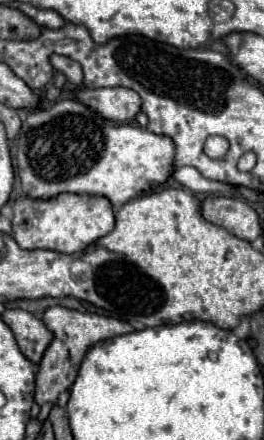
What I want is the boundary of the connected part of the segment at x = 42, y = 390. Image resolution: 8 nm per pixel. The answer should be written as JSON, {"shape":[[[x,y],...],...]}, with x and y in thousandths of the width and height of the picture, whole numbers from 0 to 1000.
{"shape":[[[178,698],[163,711],[163,734],[170,743],[201,757],[201,775],[163,802],[163,816],[140,830],[140,884],[133,884],[133,911],[155,920],[148,957],[163,961],[208,920],[216,902],[231,889],[254,889],[269,870],[284,866],[284,852],[299,843],[299,825],[322,811],[322,802],[375,775],[436,766],[436,761],[473,761],[496,757],[504,743],[473,730],[428,725],[428,720],[390,720],[367,711],[314,711],[314,707],[277,707],[254,698]]]}

